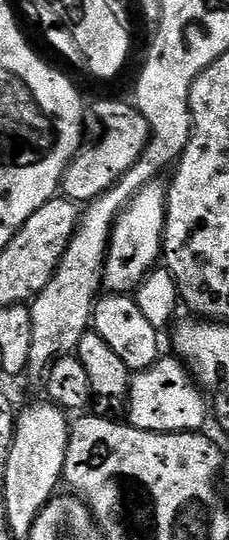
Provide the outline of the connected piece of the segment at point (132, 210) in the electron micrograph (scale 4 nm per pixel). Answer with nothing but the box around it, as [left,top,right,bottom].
[103,182,167,295]

